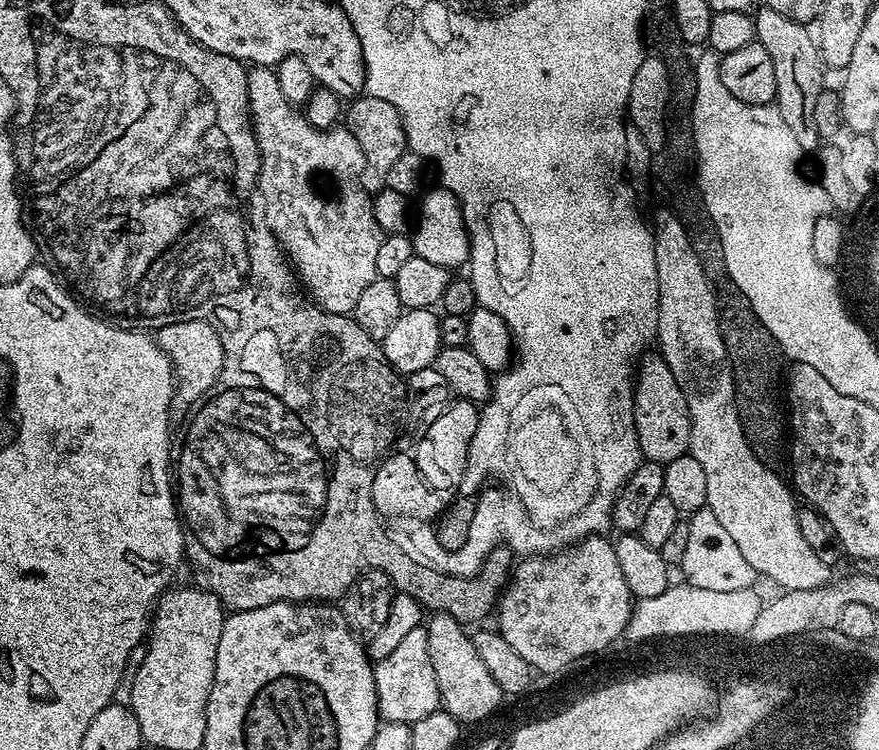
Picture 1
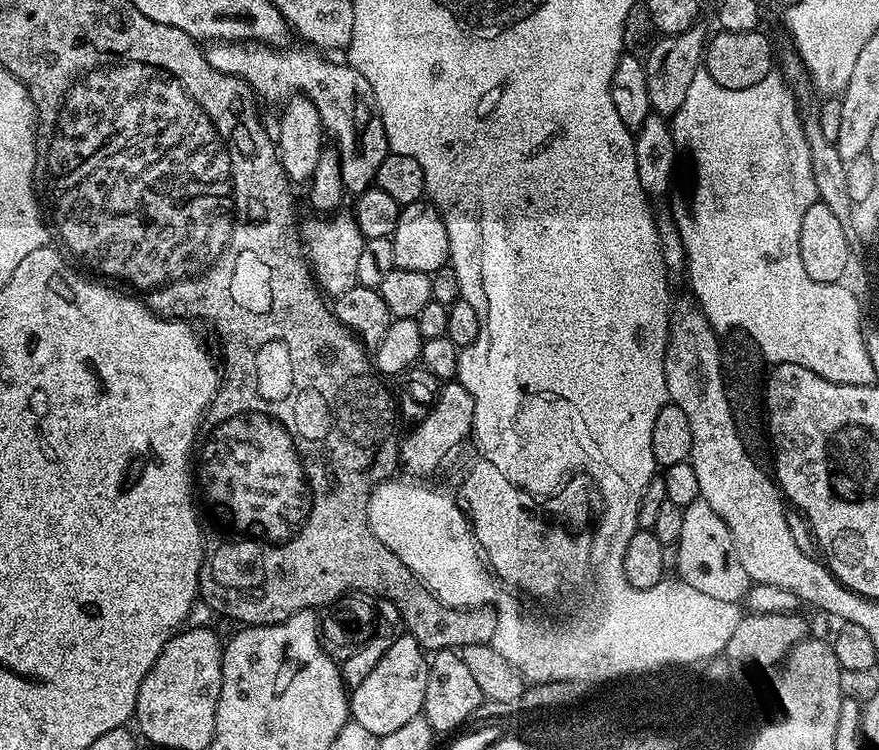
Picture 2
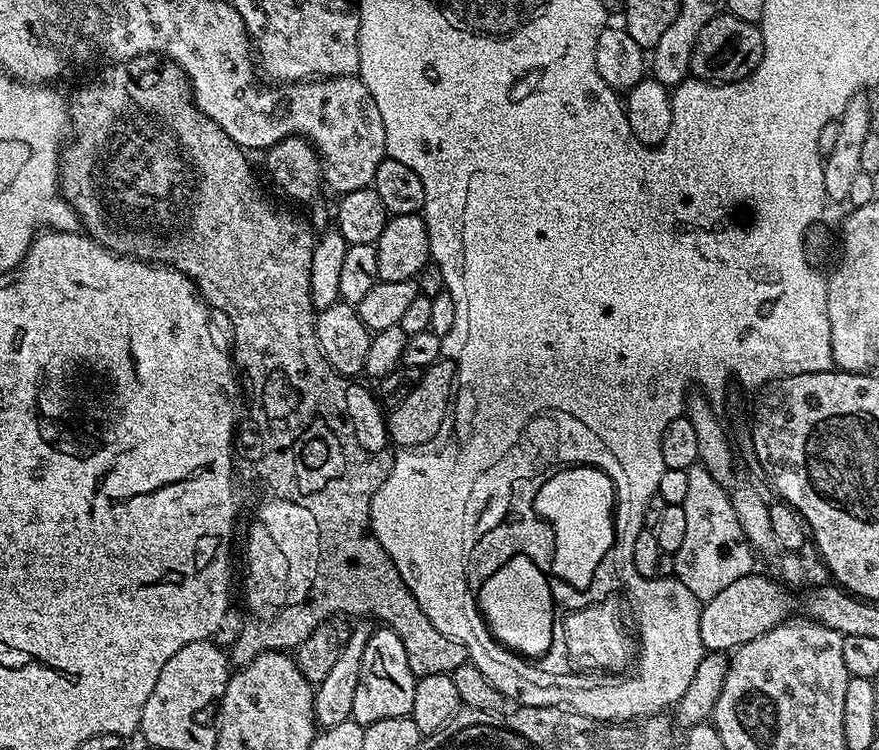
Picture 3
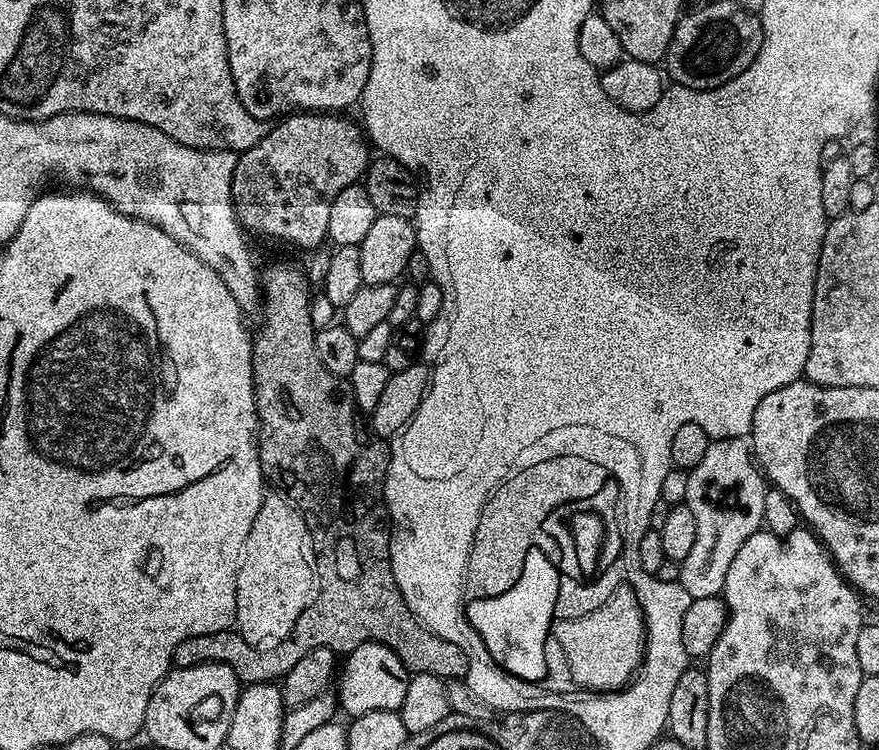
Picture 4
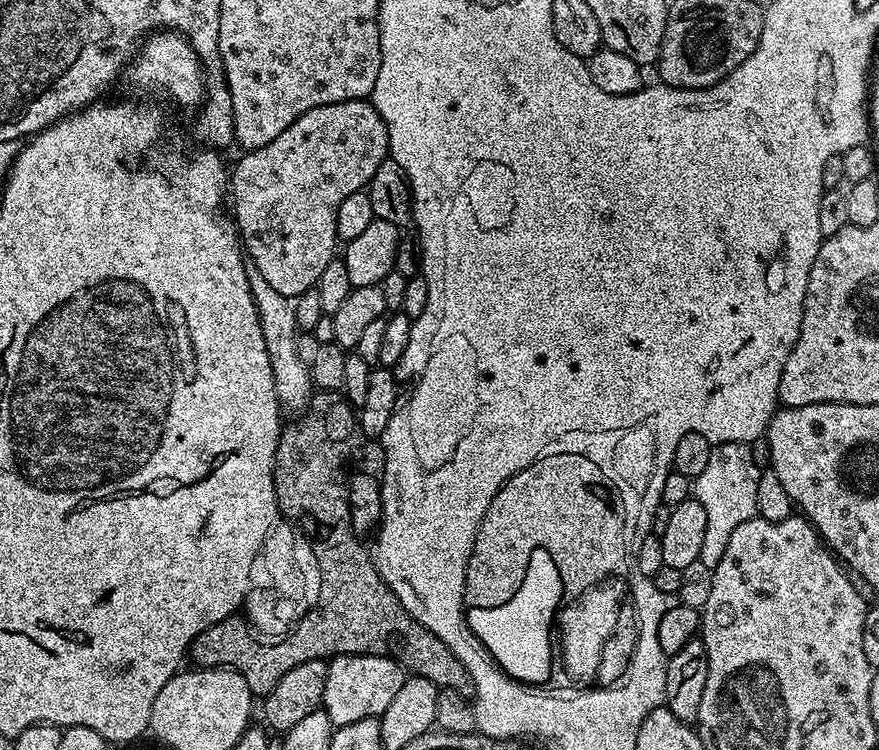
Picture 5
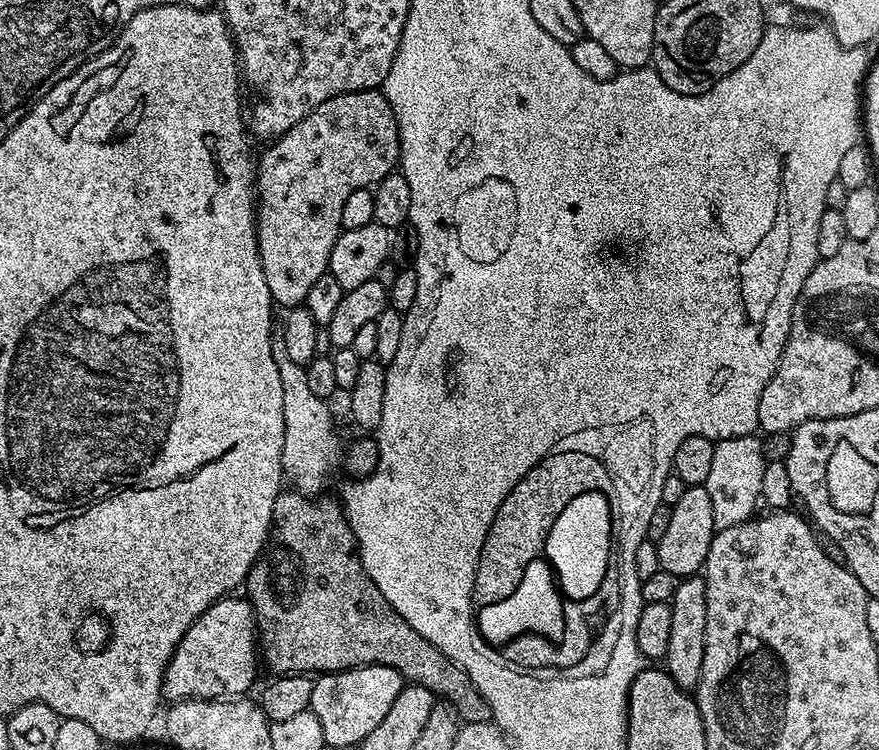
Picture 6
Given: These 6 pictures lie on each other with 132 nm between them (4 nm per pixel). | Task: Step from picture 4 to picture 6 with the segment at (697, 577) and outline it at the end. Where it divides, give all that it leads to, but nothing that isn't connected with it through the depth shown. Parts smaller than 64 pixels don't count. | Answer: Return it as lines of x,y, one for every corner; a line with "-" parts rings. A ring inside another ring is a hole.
738,434
729,440
714,443
714,459
706,487
710,494
710,506
714,506
714,526
718,530
740,524
755,513
752,511
760,500
762,470
766,463
759,438
756,434

